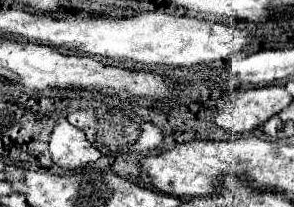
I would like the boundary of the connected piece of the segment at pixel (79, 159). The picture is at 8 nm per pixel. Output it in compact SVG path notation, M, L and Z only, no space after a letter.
M60 119L52 131L50 155L52 161L64 169L82 169L102 157L102 153L88 143L86 135L66 119Z

